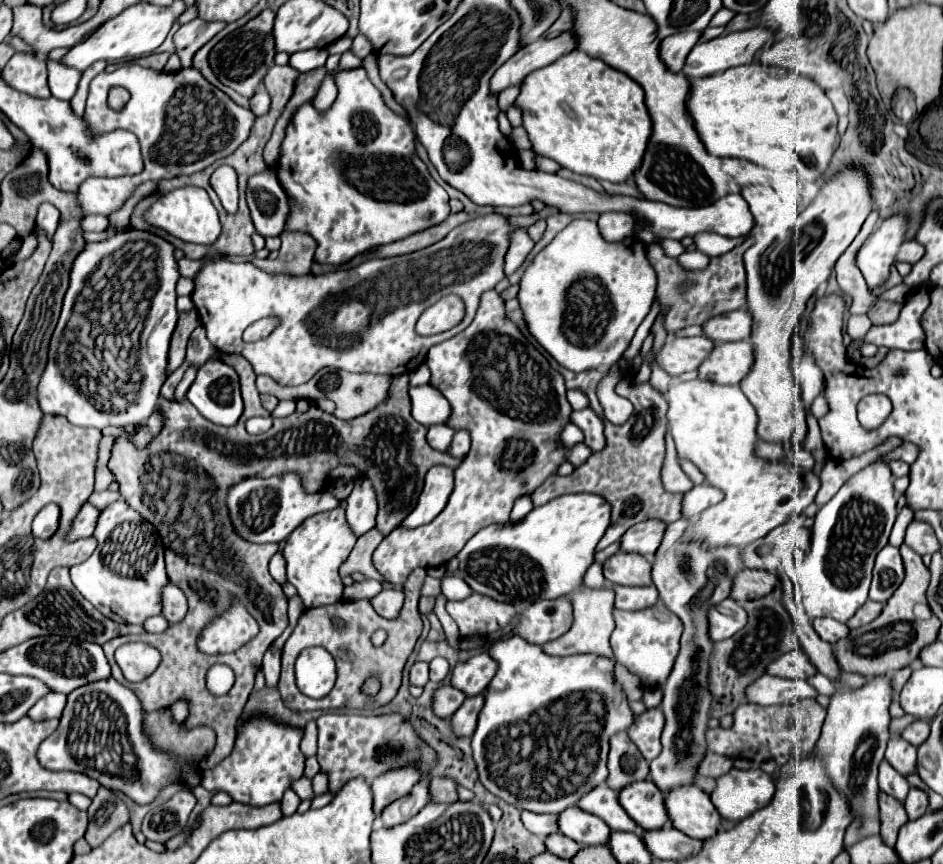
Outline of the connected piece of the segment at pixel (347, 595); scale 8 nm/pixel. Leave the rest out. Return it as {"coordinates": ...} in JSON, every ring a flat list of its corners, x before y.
{"coordinates":[[366,579,362,583,354,583,350,587,344,587,344,599,360,599,360,597,374,597,376,593,382,591,382,583,374,581,374,579]]}

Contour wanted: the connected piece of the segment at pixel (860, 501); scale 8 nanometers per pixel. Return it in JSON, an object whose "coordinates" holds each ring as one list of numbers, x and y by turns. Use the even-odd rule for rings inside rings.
{"coordinates":[[876,461,852,475,840,491,820,507,812,527,812,549,794,569,808,617,832,617,846,623,856,609,864,605,876,553,888,543,896,513,892,473,884,461]]}

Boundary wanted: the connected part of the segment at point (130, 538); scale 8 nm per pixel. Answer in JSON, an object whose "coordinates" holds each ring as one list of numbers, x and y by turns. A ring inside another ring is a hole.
{"coordinates":[[116,501,100,511,94,537,98,539,96,551,84,563,70,567,74,587,100,613,118,623,144,625,148,617,160,615,160,593,170,581,164,565,164,543,156,527,132,511,126,501]]}

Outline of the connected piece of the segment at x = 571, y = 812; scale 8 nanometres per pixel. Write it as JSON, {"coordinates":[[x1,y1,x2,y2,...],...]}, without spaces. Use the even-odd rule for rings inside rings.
{"coordinates":[[568,807,560,813,558,819,560,833,584,845,608,845,608,837,612,829,596,815,584,813,578,807]]}

